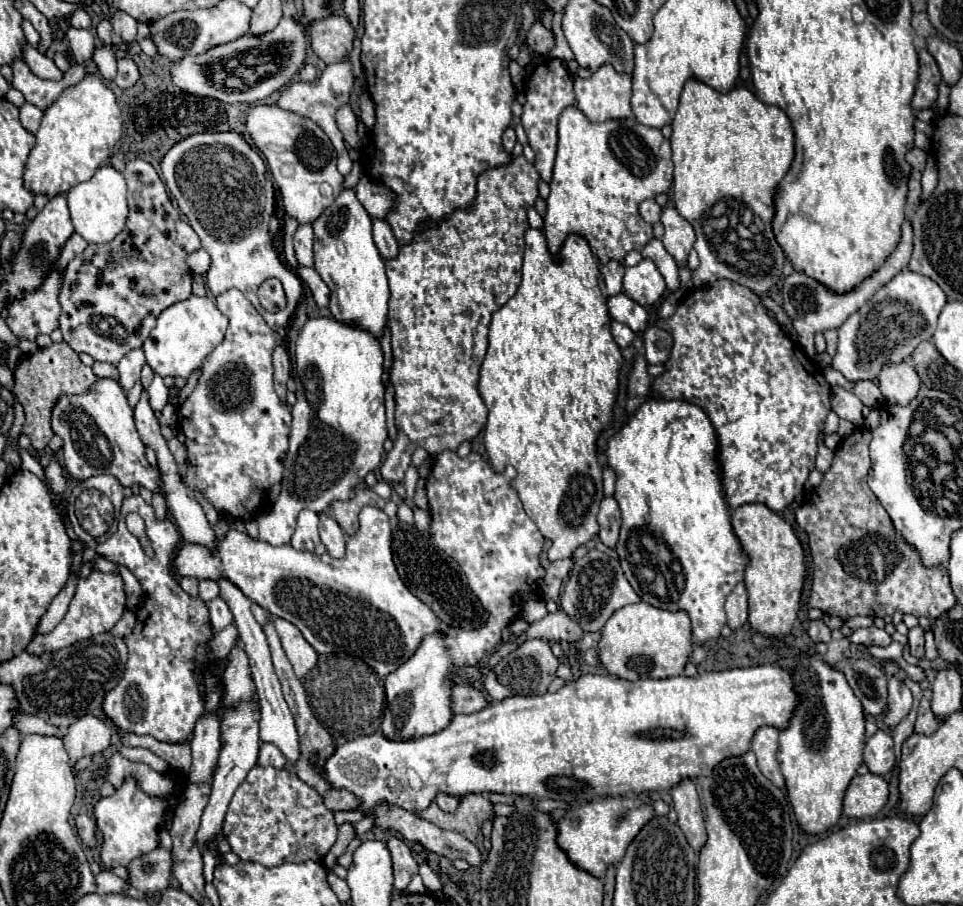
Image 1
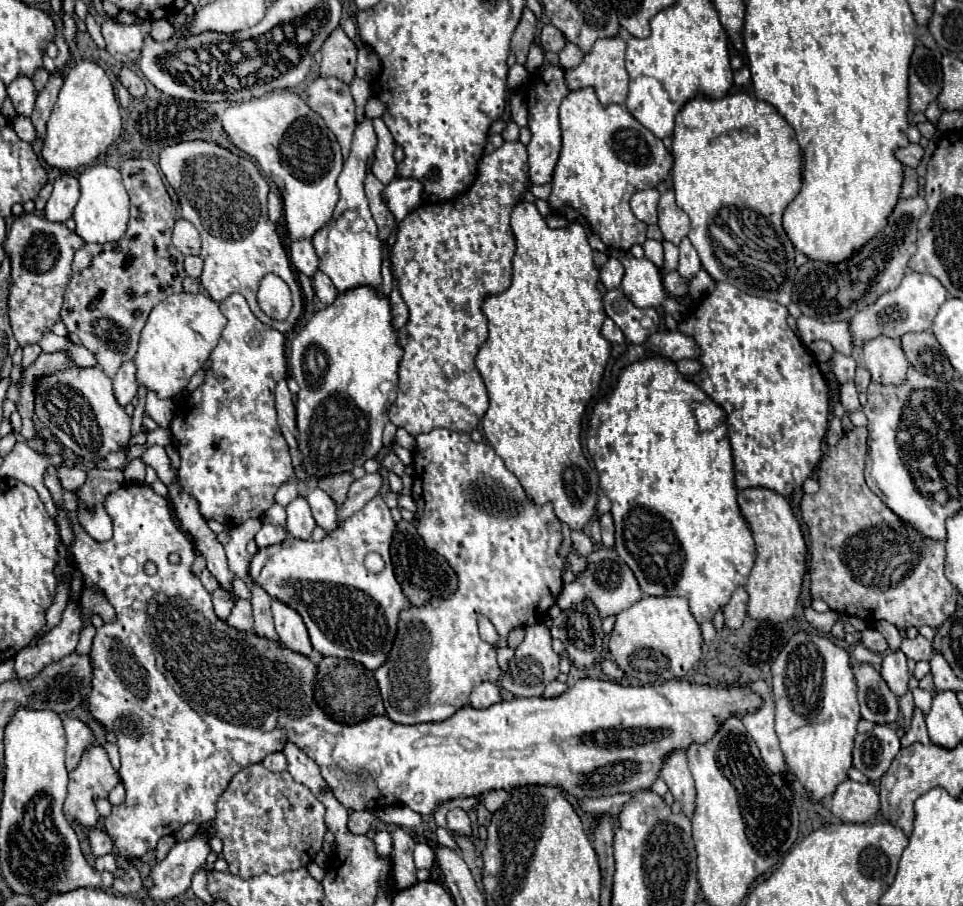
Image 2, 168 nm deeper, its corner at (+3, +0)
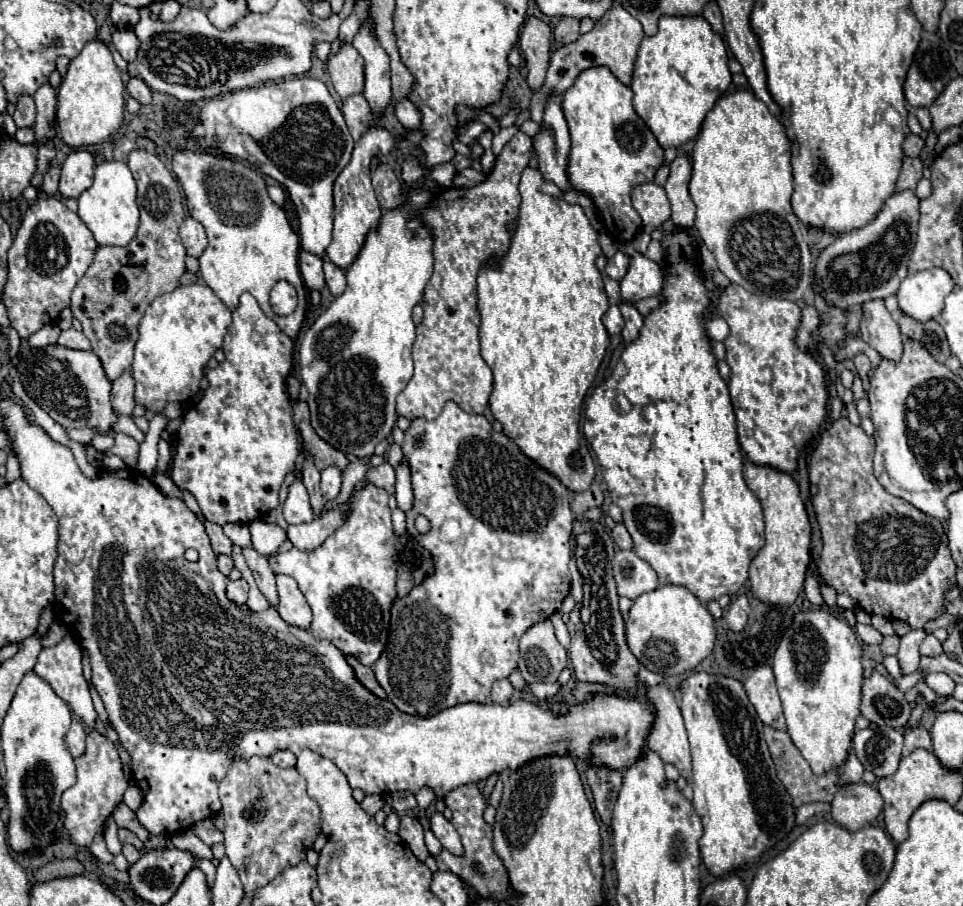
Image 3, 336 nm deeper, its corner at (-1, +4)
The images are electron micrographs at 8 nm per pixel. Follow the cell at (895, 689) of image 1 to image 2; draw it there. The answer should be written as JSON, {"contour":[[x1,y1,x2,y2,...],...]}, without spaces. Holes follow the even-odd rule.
{"contour":[[902,650,890,652,884,656,882,662,882,678,890,686,890,690,896,696,902,696,908,690,908,680,910,680,910,670,906,666,906,656]]}

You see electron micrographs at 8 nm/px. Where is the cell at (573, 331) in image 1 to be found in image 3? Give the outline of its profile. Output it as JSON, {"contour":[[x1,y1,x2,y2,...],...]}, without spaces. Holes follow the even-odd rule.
{"contour":[[526,168,522,172,520,196,522,196,522,204,520,204,518,224,516,224,516,230,514,230,510,250,500,258,500,268,498,270,482,270,478,274,480,276,478,278,478,310,480,310,480,318,482,318,480,320,482,358,494,374,494,390,492,390,492,396,490,396,490,410,492,410,492,416,502,424,504,434,508,434,508,438,512,438,520,446,520,452,524,456,532,458,532,462,536,462,540,468,548,470,550,474,556,474,556,478,560,478,560,482,564,482,564,486,570,492,580,494,580,492,588,490,592,480,594,480,594,460,592,460,588,448,582,444,578,420,580,420,580,410,582,410,584,396,586,396,588,388,592,386,592,382,596,378,596,372,598,372,598,366,600,366,606,348,610,344,608,332,602,324,602,316,604,316,604,312,608,310,610,304,608,304,608,298,606,298,606,292,604,292,600,270,596,268,596,258,602,254,602,250,600,250,600,244,598,244,598,232,592,228,592,224,588,222,582,208,566,204,564,198,562,198,562,190,556,188,552,182,546,182,536,168]]}

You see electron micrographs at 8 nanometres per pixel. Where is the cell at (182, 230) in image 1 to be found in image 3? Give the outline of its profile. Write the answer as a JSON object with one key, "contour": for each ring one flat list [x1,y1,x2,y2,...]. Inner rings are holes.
{"contour":[[186,218,180,226,180,238,190,256,200,256,206,250,206,232,200,222,194,218]]}

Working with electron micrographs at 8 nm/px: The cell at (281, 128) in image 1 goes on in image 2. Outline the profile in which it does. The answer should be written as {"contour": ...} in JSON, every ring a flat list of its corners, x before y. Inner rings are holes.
{"contour":[[274,90,266,96,228,106,222,114,222,128,230,142,252,156,260,172,278,186,290,238,312,240,332,218,338,202,336,178,344,164,340,144,322,116,316,114,302,96,290,90]]}

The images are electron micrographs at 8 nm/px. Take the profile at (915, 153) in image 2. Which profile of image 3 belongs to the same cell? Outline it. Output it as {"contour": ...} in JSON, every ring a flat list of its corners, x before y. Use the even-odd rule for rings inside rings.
{"contour":[[910,134,910,136,904,140,904,154,906,154,906,156,918,158,918,156,922,154,922,150,924,150,924,140,922,140,920,136]]}

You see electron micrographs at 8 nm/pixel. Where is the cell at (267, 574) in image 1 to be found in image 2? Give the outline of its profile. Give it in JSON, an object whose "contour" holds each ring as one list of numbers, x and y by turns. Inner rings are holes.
{"contour":[[374,496,344,526,326,532,320,542,286,538,280,544,258,550,250,562,250,576,270,596,288,602,304,618,316,652,350,658,368,670,378,670,390,654,400,610,410,608,390,562,394,526,382,496],[370,552,378,552,384,560,384,568,378,574,368,572,364,566,364,558]]}

